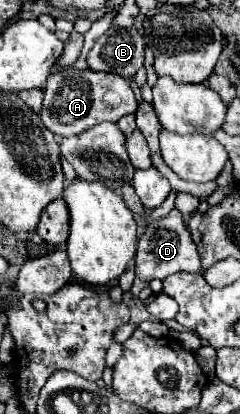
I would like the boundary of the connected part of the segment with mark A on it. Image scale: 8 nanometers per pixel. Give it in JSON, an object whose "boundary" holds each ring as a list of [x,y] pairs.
{"boundary":[[[64,69],[50,75],[44,87],[44,105],[40,111],[42,123],[60,137],[78,135],[102,121],[116,123],[120,117],[134,113],[138,101],[130,89],[130,83],[114,73],[96,73],[96,71],[78,71]]]}

